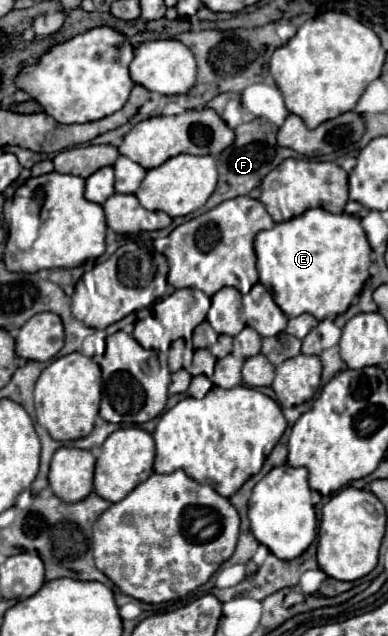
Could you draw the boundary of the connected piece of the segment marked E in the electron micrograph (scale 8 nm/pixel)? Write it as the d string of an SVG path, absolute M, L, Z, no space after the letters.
M308 209L300 217L276 223L272 229L260 231L254 239L254 249L258 259L256 267L260 273L260 283L266 285L266 289L270 289L276 305L288 317L298 317L302 313L308 313L318 321L348 311L352 299L360 293L362 285L368 279L370 251L372 251L366 233L360 225L360 219L356 215L348 215L348 213L334 215L324 209Z

